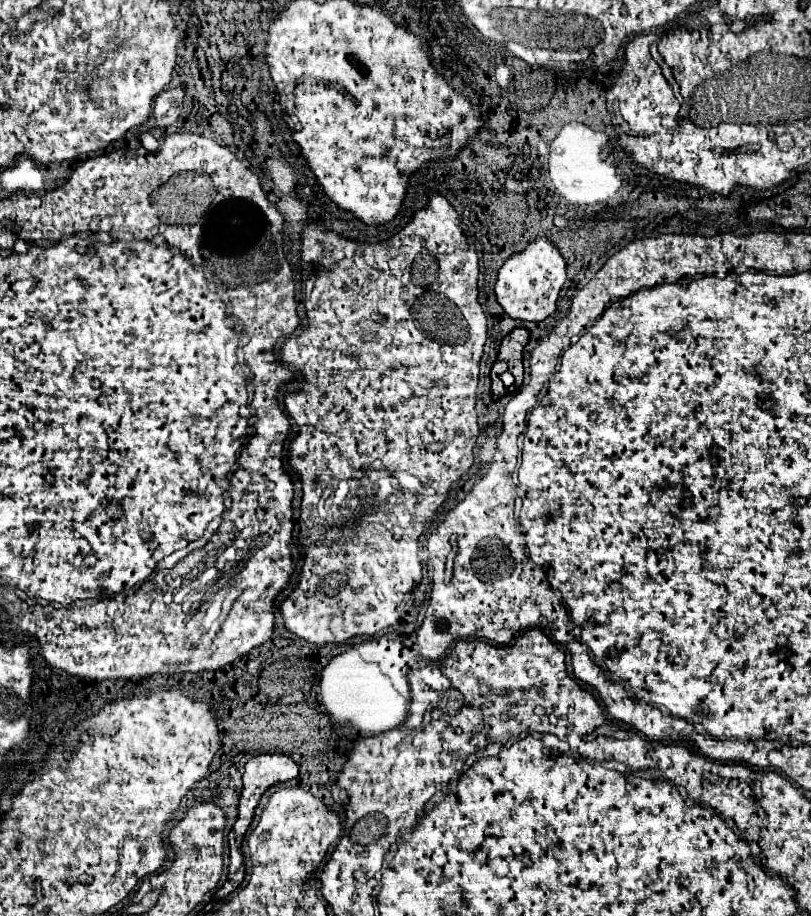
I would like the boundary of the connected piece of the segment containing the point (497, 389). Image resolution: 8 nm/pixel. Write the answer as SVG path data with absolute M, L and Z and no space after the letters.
M515 328L509 336L503 338L499 354L497 354L497 362L493 364L493 370L491 370L491 396L493 396L493 400L499 400L507 392L503 388L503 382L499 380L501 372L509 370L515 376L515 386L523 384L521 354L523 354L527 340L529 340L529 332L525 328Z

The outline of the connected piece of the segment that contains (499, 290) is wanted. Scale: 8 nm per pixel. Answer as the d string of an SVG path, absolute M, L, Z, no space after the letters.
M537 238L523 252L511 256L499 270L495 284L497 302L509 318L541 322L555 312L559 290L565 284L565 260L559 250L545 238Z

